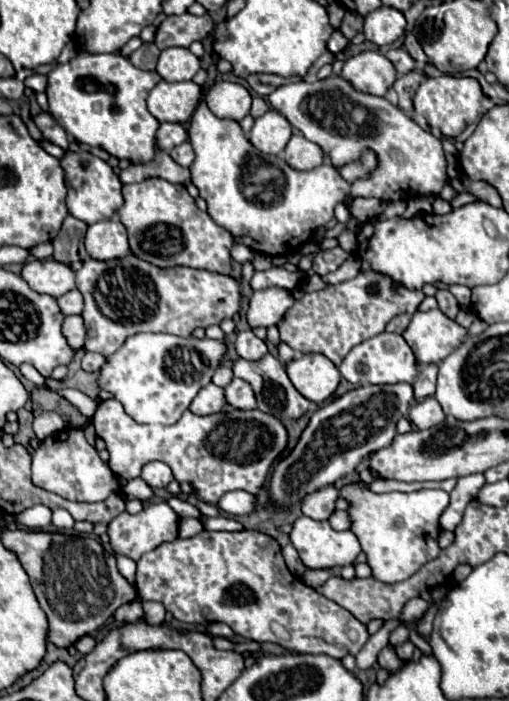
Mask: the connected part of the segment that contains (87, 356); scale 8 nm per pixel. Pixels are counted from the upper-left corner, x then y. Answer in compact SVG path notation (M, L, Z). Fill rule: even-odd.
M84 353L82 357L82 369L88 373L98 373L98 369L102 367L104 357L100 353Z

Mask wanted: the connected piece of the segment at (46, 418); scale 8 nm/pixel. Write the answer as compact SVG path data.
M42 413L42 415L38 415L38 417L34 417L34 433L36 433L36 437L42 441L42 439L46 439L48 435L52 435L52 433L58 433L58 431L62 431L66 425L64 425L64 421L62 421L62 417L58 415L58 413Z

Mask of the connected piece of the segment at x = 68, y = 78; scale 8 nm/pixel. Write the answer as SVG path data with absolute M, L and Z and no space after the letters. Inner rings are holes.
M80 51L68 63L58 63L46 79L50 113L78 143L102 147L110 155L130 159L132 163L148 163L154 159L154 133L160 123L150 117L146 97L160 81L156 71L136 69L120 53L92 55Z

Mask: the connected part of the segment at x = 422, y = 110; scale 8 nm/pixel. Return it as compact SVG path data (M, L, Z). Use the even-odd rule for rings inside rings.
M452 75L428 77L414 95L414 109L416 113L426 117L432 129L438 129L444 137L456 137L468 125L478 123L482 115L482 99L484 93L480 89L480 83L472 77L452 77Z

